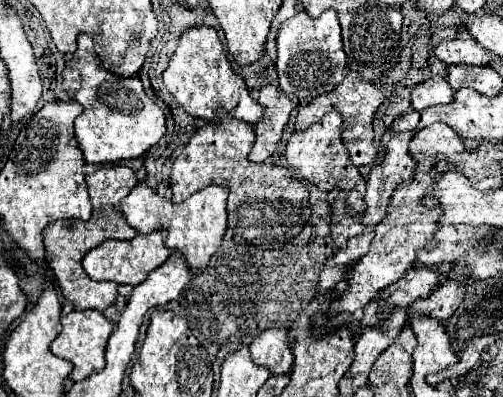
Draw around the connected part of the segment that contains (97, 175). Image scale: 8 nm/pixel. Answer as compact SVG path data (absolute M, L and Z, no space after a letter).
M104 166L104 168L88 174L86 182L88 182L90 200L94 206L92 218L88 222L82 222L82 220L56 220L56 222L52 222L44 230L44 246L46 246L48 264L56 276L60 292L64 294L66 300L70 300L74 304L74 310L96 308L96 310L104 312L108 306L114 304L118 284L92 280L82 268L82 258L108 238L130 240L136 236L136 230L132 226L128 226L126 218L120 212L120 200L126 198L130 194L130 190L138 184L138 176L128 166Z

